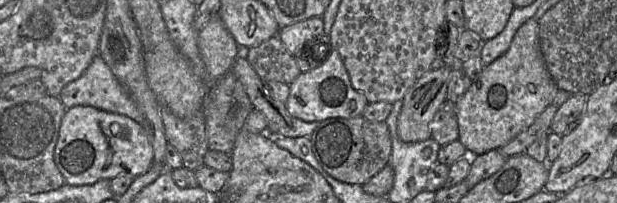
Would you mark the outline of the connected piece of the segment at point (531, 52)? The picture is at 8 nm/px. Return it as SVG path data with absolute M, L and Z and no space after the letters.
M530 18L516 31L508 50L492 63L484 66L478 78L456 101L458 140L467 149L467 155L479 156L490 150L499 150L531 126L536 118L551 104L558 87L551 78L540 50L538 21Z

